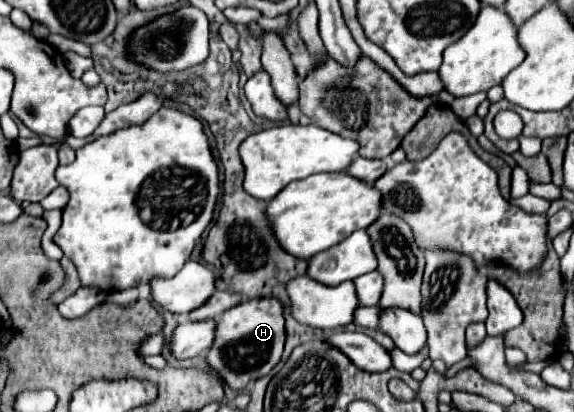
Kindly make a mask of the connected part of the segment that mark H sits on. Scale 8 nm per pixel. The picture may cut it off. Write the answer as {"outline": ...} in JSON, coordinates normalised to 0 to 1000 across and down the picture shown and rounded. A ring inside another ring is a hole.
{"outline":[[[443,723],[418,733],[415,743],[394,752],[376,777],[373,830],[359,854],[359,879],[383,917],[404,942],[422,951],[436,922],[460,917],[491,864],[495,845],[495,767],[491,738],[481,723]]]}

